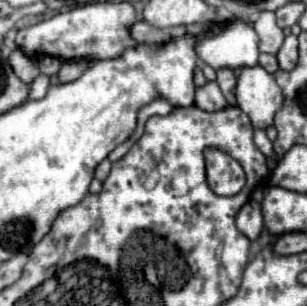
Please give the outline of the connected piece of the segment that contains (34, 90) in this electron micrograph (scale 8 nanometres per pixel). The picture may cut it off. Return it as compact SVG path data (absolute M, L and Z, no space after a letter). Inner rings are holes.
M39 75L31 87L29 87L29 99L41 99L45 93L47 93L47 87L49 87L49 77L47 75Z

